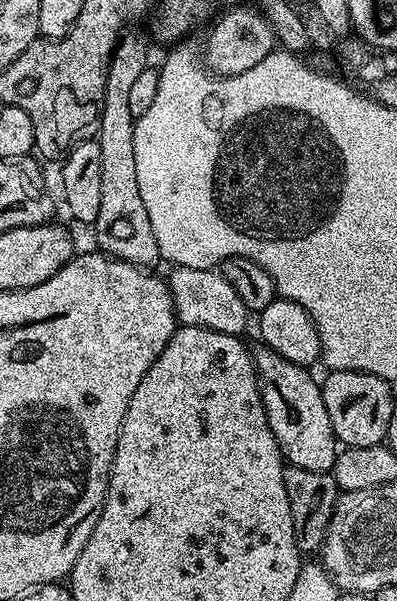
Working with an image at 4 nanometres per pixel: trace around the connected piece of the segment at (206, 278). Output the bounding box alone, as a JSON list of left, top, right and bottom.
[166,266,249,336]

